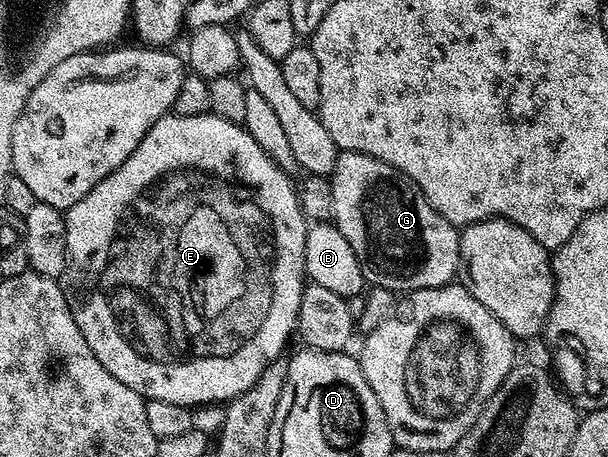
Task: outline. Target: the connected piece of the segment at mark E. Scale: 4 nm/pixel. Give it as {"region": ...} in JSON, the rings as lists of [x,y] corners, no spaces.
{"region":[[[211,111],[197,116],[162,116],[138,142],[134,154],[110,173],[105,180],[98,182],[82,202],[67,209],[66,250],[68,265],[62,277],[64,297],[82,330],[82,338],[94,350],[94,358],[118,378],[130,390],[134,390],[145,400],[178,402],[189,406],[212,404],[215,400],[227,402],[238,394],[250,390],[258,382],[258,374],[270,366],[270,362],[285,355],[284,347],[296,332],[298,308],[302,306],[302,294],[306,277],[304,259],[306,258],[306,234],[310,224],[304,219],[300,209],[297,185],[292,185],[293,177],[284,172],[268,156],[262,146],[244,129],[243,124],[235,124]]]}

